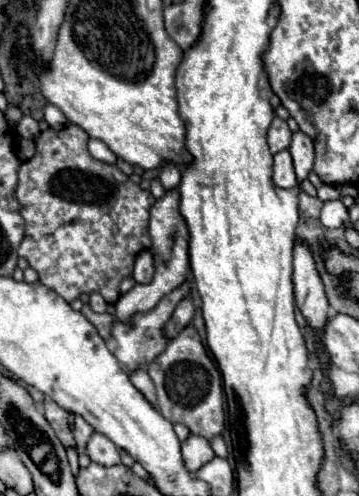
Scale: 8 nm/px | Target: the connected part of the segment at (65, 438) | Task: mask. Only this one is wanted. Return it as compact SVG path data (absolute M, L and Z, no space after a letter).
M48 398L42 402L42 408L44 408L46 420L54 428L56 436L60 438L60 442L64 446L74 446L74 438L72 438L72 432L68 430L68 420L66 420L68 418L68 412L64 408L60 408L56 402L48 400Z

